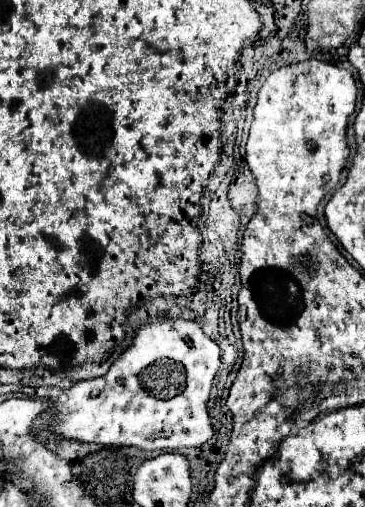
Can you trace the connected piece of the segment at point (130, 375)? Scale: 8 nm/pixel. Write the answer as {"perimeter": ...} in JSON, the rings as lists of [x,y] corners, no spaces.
{"perimeter":[[[156,318],[136,332],[132,346],[110,366],[106,376],[84,380],[72,388],[38,388],[38,398],[48,398],[54,404],[54,432],[64,438],[94,442],[104,446],[136,446],[142,450],[178,450],[202,446],[214,436],[212,422],[206,410],[212,380],[218,372],[220,348],[210,340],[196,322]]]}

